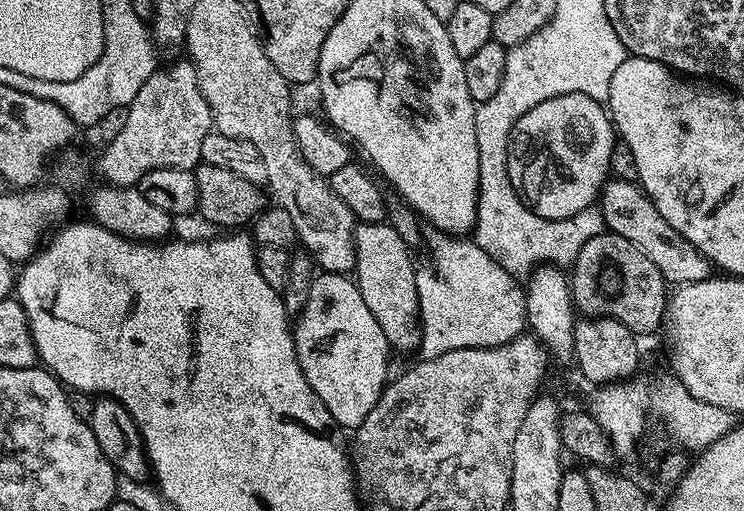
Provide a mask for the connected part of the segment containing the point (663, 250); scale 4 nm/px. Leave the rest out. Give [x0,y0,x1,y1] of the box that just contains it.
[598,179,713,285]

